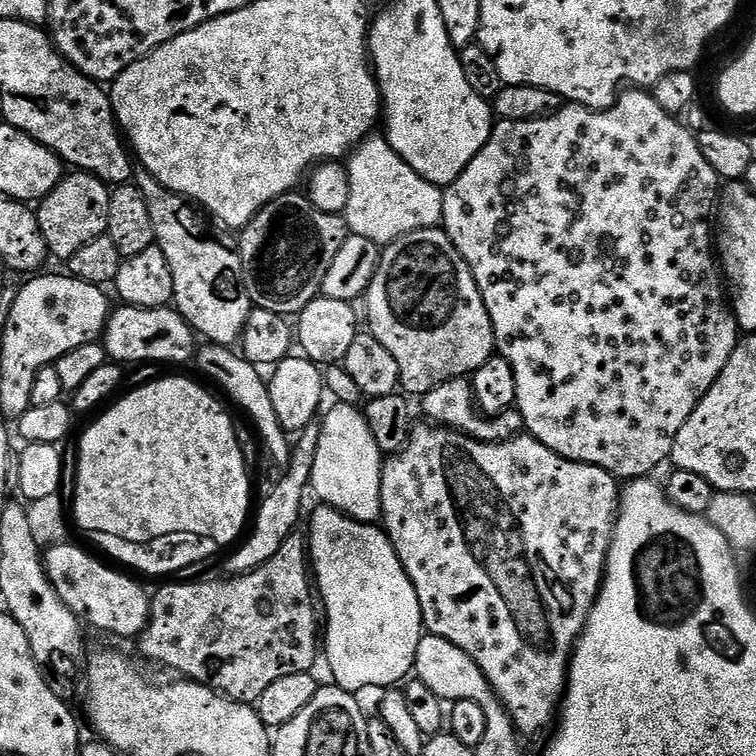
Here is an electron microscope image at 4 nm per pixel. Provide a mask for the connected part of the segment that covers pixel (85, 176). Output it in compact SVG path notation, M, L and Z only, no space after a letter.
M78 170L65 175L51 194L42 199L36 213L49 255L53 259L67 262L82 246L107 233L109 194L109 187L96 176Z

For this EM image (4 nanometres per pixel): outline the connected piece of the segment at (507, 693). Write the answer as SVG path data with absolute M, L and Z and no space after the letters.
M420 422L413 427L412 437L405 448L385 459L380 499L382 527L387 532L410 582L414 582L427 635L446 638L446 642L454 642L458 650L466 650L466 654L470 654L470 658L479 666L486 682L492 687L492 693L503 704L511 727L521 737L540 736L548 727L549 731L557 719L568 687L568 665L576 642L584 633L592 607L596 605L600 586L604 583L604 567L608 565L608 551L616 529L621 491L616 477L606 470L562 458L527 434L515 436L501 444L484 444L481 440L472 440L451 428Z

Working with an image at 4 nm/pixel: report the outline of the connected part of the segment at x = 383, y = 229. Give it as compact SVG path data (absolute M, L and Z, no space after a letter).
M383 135L363 140L347 157L350 202L342 214L351 235L370 238L387 246L406 234L437 227L444 218L444 193L441 185L424 180L388 145Z

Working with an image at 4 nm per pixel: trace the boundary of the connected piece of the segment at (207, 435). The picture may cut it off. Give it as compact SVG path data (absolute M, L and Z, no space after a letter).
M168 376L165 380L156 380L153 384L144 384L134 389L129 396L122 396L111 405L113 408L109 412L99 413L101 416L85 430L80 440L80 465L74 472L74 479L80 483L78 511L80 520L84 520L84 528L100 528L100 532L116 532L116 536L132 536L132 540L148 540L148 536L164 536L164 532L197 532L203 536L216 536L216 540L228 546L235 545L249 523L254 499L252 484L248 481L248 464L244 461L244 452L240 449L231 414L202 385L184 376Z

